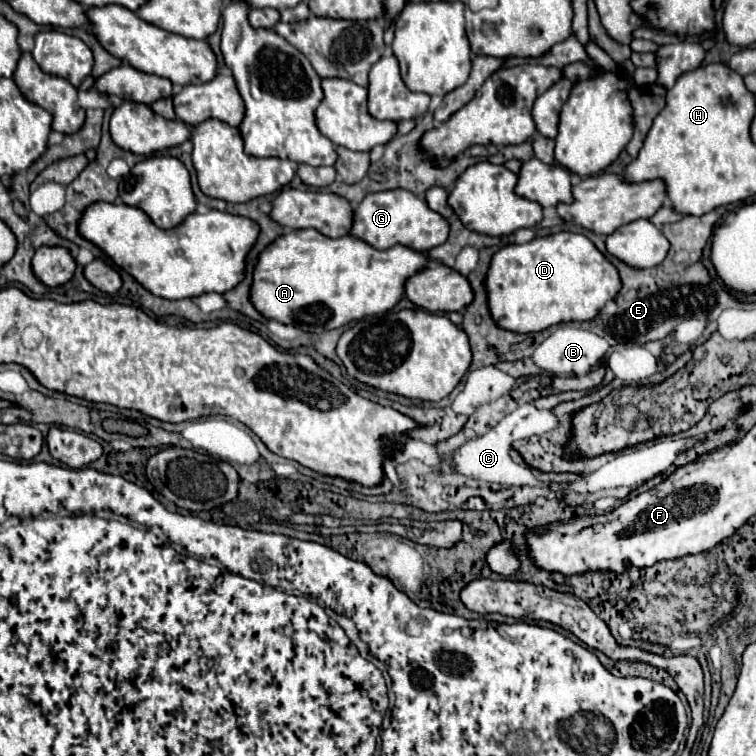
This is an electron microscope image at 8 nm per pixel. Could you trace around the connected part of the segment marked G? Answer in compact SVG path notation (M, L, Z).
M392 189L380 193L368 193L362 203L354 209L350 235L366 241L374 249L388 249L394 245L404 245L412 251L426 253L432 247L438 247L446 241L450 227L442 215L430 211L426 201L418 199L414 193L406 189Z

